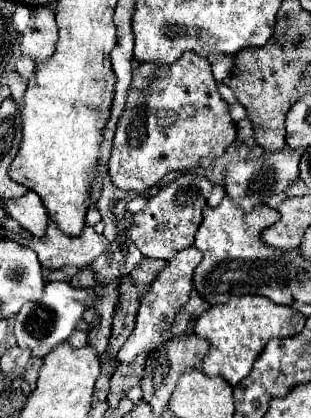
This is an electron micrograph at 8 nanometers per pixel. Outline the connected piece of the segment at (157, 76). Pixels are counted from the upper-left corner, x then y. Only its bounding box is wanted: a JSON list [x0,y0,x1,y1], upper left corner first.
[108,52,236,194]

